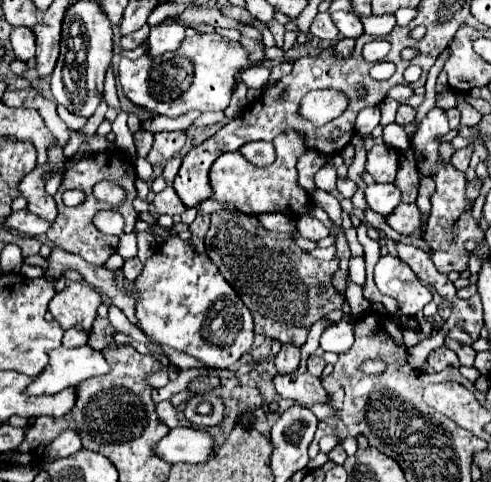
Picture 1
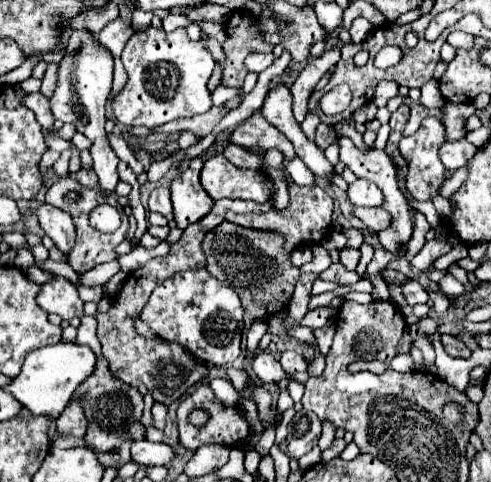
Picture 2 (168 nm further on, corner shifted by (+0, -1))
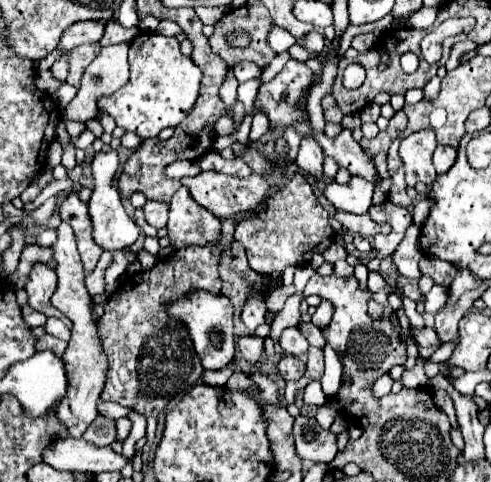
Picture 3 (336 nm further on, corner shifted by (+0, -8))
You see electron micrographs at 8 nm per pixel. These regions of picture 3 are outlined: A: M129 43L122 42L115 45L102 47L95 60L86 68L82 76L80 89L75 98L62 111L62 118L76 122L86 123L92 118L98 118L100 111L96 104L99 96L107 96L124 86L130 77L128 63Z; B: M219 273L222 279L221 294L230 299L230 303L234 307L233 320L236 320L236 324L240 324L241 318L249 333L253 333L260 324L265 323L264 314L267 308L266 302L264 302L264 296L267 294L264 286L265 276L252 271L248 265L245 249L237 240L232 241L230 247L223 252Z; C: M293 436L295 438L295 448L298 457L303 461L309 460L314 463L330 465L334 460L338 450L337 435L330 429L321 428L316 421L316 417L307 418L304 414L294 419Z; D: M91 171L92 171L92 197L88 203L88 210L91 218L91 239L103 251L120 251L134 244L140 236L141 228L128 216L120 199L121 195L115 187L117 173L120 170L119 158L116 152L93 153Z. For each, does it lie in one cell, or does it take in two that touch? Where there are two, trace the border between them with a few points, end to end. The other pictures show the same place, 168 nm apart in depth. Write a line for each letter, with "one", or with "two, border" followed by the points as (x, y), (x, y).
A: one
B: two, border (264, 295), (259, 293), (250, 295), (241, 307), (241, 317)
C: one
D: one

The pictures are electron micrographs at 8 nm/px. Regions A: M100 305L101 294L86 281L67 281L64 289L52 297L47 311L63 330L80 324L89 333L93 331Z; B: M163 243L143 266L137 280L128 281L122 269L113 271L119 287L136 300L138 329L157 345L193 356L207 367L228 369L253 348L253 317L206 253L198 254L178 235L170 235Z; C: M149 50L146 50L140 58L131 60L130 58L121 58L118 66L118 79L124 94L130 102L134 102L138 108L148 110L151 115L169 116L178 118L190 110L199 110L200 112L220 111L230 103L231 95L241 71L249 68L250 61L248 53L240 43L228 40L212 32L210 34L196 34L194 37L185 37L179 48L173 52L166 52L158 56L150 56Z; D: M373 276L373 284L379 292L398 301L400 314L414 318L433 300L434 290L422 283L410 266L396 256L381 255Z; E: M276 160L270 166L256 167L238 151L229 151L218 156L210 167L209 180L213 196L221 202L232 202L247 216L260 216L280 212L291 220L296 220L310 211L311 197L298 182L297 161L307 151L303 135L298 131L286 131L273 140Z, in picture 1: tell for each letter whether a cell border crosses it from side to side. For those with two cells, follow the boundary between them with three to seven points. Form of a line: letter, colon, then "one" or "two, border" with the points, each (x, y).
A: one
B: one
C: one
D: one
E: one

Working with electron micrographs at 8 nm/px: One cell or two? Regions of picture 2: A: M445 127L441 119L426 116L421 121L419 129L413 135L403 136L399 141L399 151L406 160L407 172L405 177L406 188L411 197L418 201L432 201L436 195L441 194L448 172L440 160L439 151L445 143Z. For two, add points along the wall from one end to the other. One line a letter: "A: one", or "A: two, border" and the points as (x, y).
A: one

